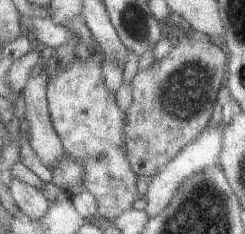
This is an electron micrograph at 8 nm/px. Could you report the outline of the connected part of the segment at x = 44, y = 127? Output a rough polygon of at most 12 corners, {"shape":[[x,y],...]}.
{"shape":[[47,73],[19,92],[28,143],[50,169],[64,153],[47,110]]}

